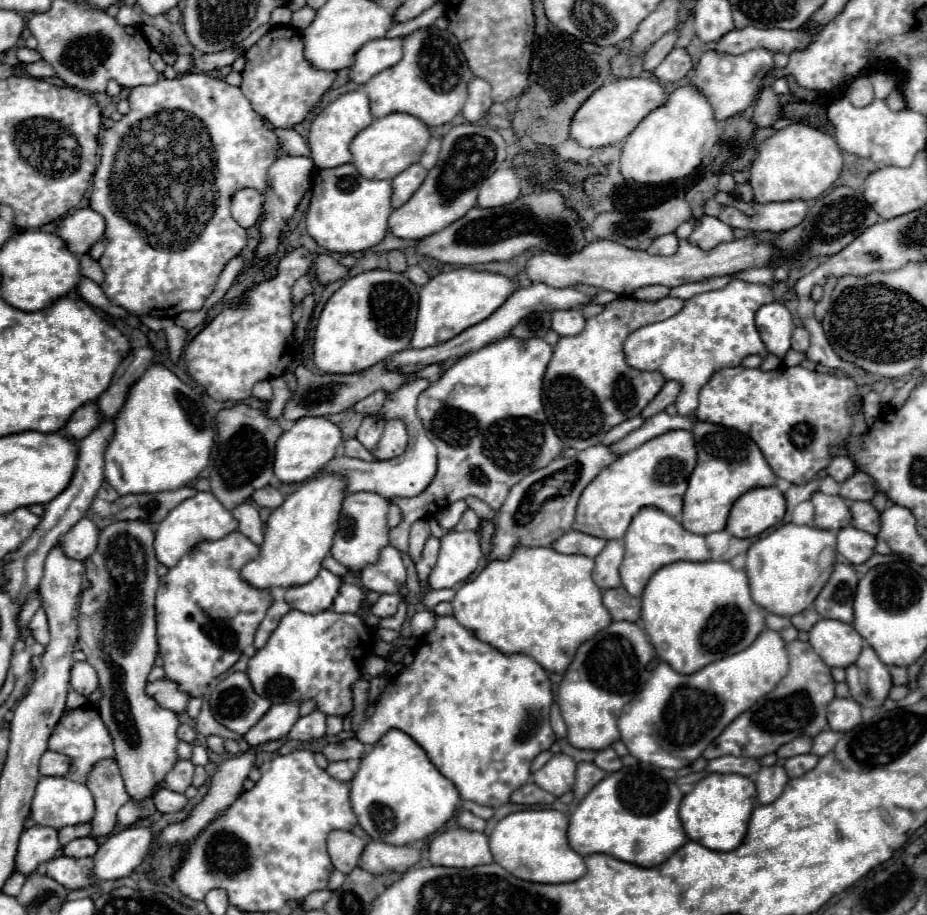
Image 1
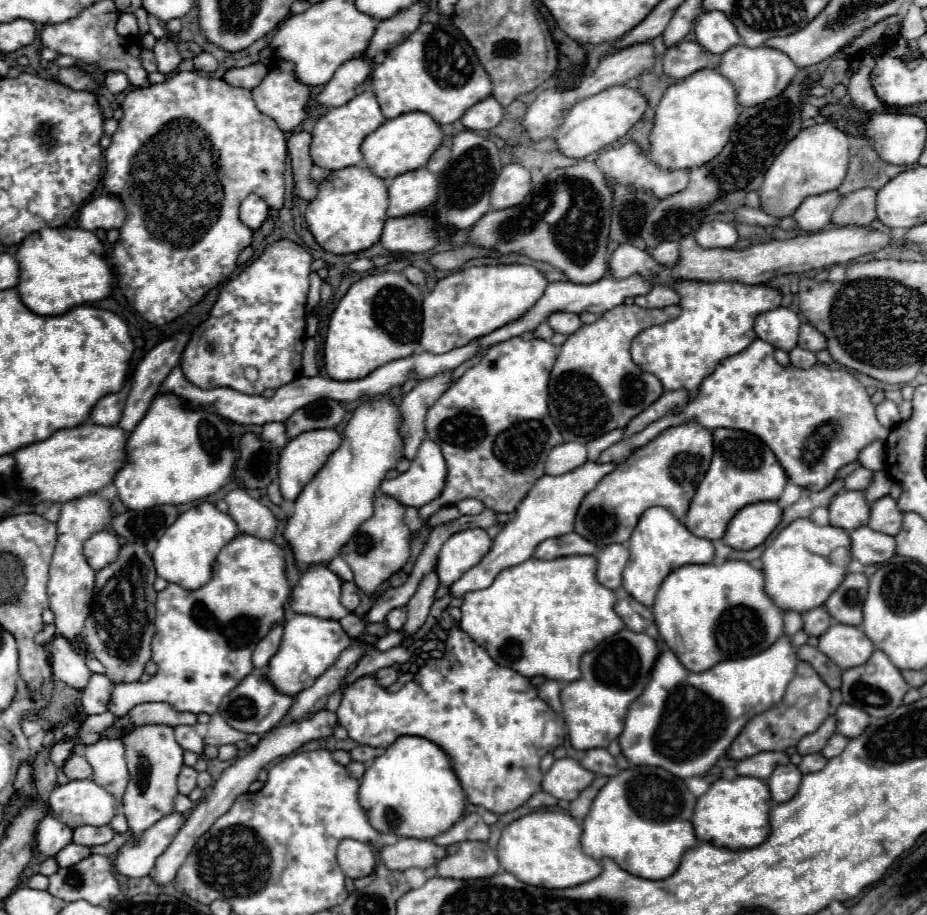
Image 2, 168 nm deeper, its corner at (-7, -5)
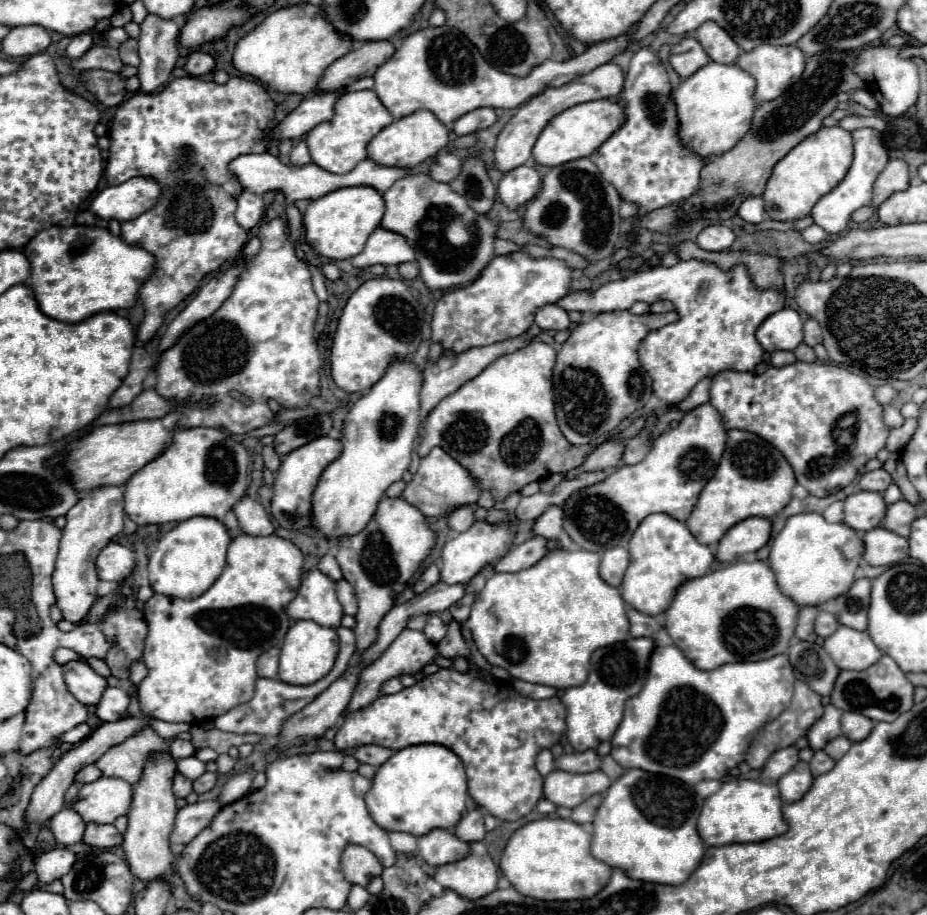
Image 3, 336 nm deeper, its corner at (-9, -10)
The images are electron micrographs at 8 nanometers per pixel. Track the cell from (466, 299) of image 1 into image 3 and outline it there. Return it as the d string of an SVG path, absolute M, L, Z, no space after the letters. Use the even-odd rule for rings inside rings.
M525 252L495 256L469 286L449 290L439 298L431 320L431 340L441 344L445 354L461 354L475 346L489 346L515 336L535 322L535 312L563 298L571 288L571 270L561 260L533 260Z

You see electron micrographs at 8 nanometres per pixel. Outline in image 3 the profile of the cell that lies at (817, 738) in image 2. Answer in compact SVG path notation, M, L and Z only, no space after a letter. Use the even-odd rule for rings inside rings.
M833 704L825 706L825 714L813 724L813 728L807 734L809 740L809 748L813 752L823 750L827 742L831 742L833 738L837 738L841 734L841 710L837 710Z

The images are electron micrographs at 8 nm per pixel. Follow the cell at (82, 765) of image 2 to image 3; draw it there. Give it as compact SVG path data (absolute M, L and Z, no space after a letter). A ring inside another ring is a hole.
M93 764L81 768L77 774L75 774L75 782L77 784L87 784L87 782L95 782L97 778L101 778L101 770Z

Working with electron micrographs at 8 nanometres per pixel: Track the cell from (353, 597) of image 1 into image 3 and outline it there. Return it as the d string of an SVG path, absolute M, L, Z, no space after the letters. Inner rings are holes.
M339 580L337 582L337 598L345 610L345 614L357 614L357 596L353 586L347 580Z

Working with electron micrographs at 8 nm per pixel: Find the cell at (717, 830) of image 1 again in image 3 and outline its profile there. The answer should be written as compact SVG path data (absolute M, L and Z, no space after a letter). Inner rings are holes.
M731 780L719 792L709 796L697 820L699 836L707 846L725 846L733 842L763 842L785 834L787 824L781 816L781 798L775 784L761 780Z

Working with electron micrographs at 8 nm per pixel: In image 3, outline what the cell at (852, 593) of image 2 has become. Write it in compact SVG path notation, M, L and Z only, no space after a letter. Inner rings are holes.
M867 578L855 580L851 590L843 596L837 596L825 608L837 616L837 620L849 628L865 630L867 628L867 608L869 608L871 582Z

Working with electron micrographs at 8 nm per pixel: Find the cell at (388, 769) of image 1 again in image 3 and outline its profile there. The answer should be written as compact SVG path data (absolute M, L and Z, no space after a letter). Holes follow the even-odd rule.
M417 744L397 750L377 768L373 784L365 794L371 818L387 832L407 832L423 836L435 828L453 828L467 808L465 766L449 748L441 744Z

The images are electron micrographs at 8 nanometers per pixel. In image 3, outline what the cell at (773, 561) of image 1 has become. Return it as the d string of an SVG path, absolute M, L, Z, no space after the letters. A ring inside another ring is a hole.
M807 512L791 516L775 536L769 566L775 572L779 590L797 606L823 606L827 600L849 592L861 554L863 542L855 530L849 530L843 522L831 524L821 514Z

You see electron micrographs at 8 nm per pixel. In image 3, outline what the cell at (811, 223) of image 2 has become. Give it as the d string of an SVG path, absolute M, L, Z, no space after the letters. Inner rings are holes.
M859 128L859 130L853 130L853 144L855 144L855 158L853 158L853 164L847 172L847 176L829 192L825 194L811 210L811 218L817 226L821 226L827 234L841 234L849 220L851 220L851 214L861 208L861 206L867 206L869 204L869 198L871 198L871 186L875 182L875 178L879 176L879 172L887 166L889 162L889 156L887 156L887 150L881 142L881 136L877 130L873 128Z

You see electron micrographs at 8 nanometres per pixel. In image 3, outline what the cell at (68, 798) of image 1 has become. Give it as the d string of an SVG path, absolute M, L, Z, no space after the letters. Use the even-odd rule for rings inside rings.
M101 776L97 782L81 786L77 800L69 806L85 822L113 824L119 816L129 812L133 786L119 778Z

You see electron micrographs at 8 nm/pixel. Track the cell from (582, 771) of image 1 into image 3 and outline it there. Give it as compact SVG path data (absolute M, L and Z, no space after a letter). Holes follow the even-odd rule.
M595 794L595 796L587 798L583 804L579 804L577 808L573 808L571 820L577 822L577 824L589 824L589 822L593 822L593 816L595 816L595 810L597 810L599 804L601 804L601 794Z

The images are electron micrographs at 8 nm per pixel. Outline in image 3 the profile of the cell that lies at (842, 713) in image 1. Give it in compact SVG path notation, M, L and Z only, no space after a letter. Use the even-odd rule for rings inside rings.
M843 712L843 716L841 716L841 728L843 728L843 736L845 738L849 738L851 742L861 742L873 730L873 720L865 718L863 714Z

